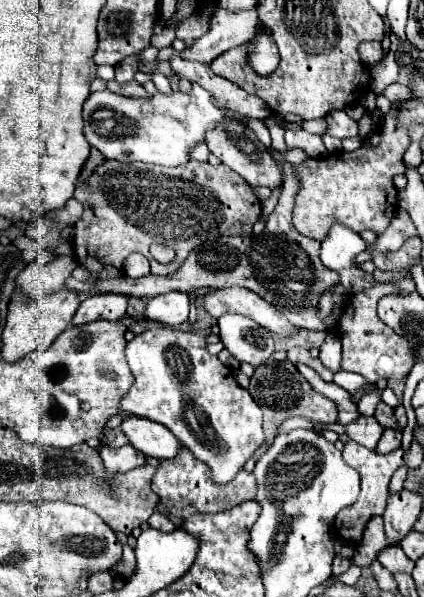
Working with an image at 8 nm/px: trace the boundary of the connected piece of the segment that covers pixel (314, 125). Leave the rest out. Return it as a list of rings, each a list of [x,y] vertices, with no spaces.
[[[324,118],[309,120],[304,121],[302,127],[312,134],[323,135],[327,131],[327,122]]]

